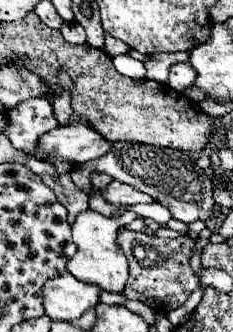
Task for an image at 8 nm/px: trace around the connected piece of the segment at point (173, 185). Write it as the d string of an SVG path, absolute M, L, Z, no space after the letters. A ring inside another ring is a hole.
M128 141L112 143L110 151L102 155L100 159L76 165L72 169L72 181L82 187L82 175L88 175L92 171L102 171L112 175L116 181L136 187L138 191L148 193L154 201L164 205L174 219L182 223L192 223L196 219L208 221L210 211L214 207L212 199L212 181L196 165L196 161L190 157L190 153L180 149L168 149L168 147L152 147L152 145L138 145Z

